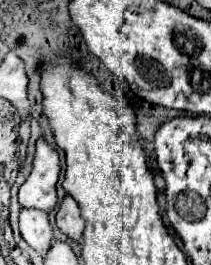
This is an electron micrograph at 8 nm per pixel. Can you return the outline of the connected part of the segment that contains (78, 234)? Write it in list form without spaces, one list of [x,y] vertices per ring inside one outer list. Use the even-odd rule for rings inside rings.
[[[66,196],[58,214],[56,214],[56,226],[74,242],[82,242],[84,232],[84,220],[80,216],[80,208],[72,196]]]

